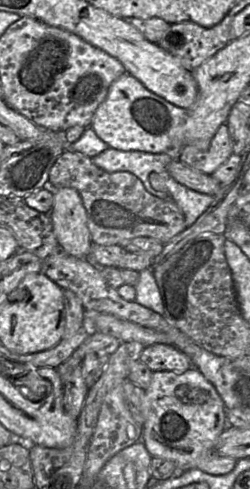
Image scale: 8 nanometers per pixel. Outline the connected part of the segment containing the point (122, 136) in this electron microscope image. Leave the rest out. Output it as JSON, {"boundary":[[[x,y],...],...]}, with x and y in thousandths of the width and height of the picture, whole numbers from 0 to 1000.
{"boundary":[[[500,147],[436,178],[424,200],[376,231],[360,262],[440,303],[484,309],[672,315],[712,325],[712,315],[744,297],[744,266],[756,241],[752,225],[700,217],[604,188],[556,164]]]}

